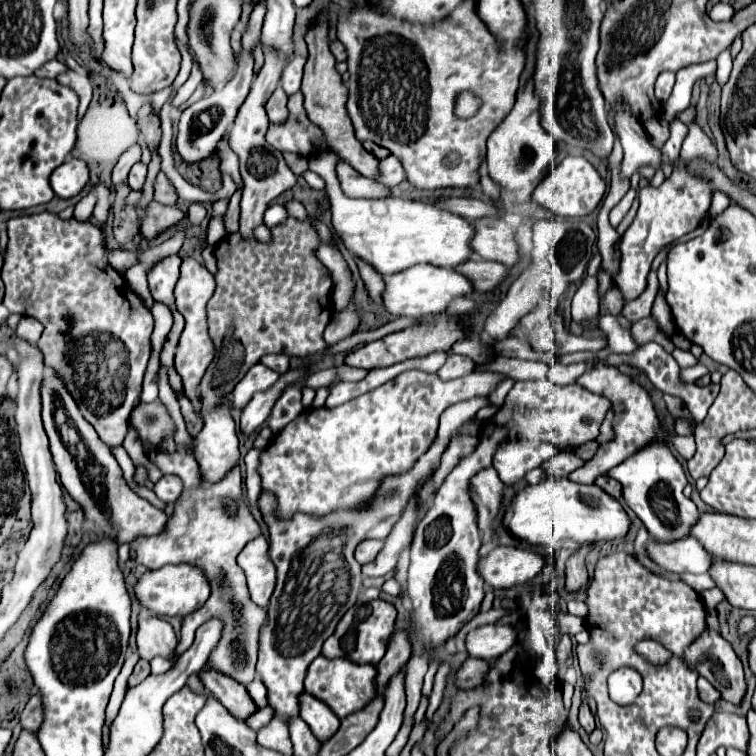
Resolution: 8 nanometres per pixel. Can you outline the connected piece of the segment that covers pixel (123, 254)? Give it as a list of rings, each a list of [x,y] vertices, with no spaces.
[[[116,249],[108,255],[108,261],[116,269],[128,269],[136,263],[136,257],[138,257],[138,253],[132,253],[132,251],[126,251],[126,249]]]

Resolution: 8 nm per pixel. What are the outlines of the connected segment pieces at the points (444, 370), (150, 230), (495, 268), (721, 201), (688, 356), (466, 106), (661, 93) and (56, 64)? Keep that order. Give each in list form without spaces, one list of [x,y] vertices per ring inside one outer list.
[[[448,353],[446,363],[438,369],[436,375],[440,379],[454,379],[454,377],[460,377],[460,375],[466,375],[466,373],[474,371],[472,367],[474,367],[474,361],[468,359],[466,355],[462,357],[462,355],[456,355],[456,353]]]
[[[156,201],[150,203],[148,211],[146,211],[146,217],[142,221],[142,237],[152,241],[156,239],[160,233],[164,233],[166,229],[178,225],[182,219],[184,219],[184,211],[180,207],[166,207],[166,205],[160,205]]]
[[[470,259],[464,263],[464,267],[456,267],[454,271],[464,271],[468,279],[472,279],[472,287],[476,291],[490,291],[496,285],[500,285],[508,273],[508,269],[502,263],[496,261],[484,261],[484,259]]]
[[[714,191],[714,197],[712,197],[712,207],[710,207],[710,215],[714,217],[718,211],[722,213],[722,211],[724,211],[724,207],[728,207],[728,203],[730,203],[730,199],[728,199],[724,193]]]
[[[674,349],[674,359],[676,359],[676,363],[680,365],[680,367],[692,367],[692,365],[696,365],[698,361],[696,361],[696,357],[690,353],[690,351],[684,351],[684,349]]]
[[[462,93],[460,99],[458,99],[458,103],[456,103],[458,117],[464,117],[464,115],[468,117],[468,115],[476,113],[476,109],[478,109],[478,101],[470,93]]]
[[[666,71],[662,73],[658,79],[656,79],[656,99],[660,99],[660,103],[664,105],[672,93],[672,87],[674,87],[674,81],[676,81],[676,73],[672,71]]]
[[[52,59],[52,61],[48,61],[42,69],[36,69],[34,75],[38,75],[38,77],[56,77],[56,75],[60,75],[60,73],[64,73],[64,71],[66,71],[66,67],[64,67],[60,61]]]

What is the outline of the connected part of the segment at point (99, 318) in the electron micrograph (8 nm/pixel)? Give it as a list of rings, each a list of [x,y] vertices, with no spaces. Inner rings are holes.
[[[54,213],[14,217],[14,219],[8,221],[8,237],[10,239],[8,239],[8,245],[6,245],[6,251],[4,251],[4,265],[2,265],[2,281],[4,281],[4,287],[6,287],[6,293],[4,293],[4,301],[2,303],[8,307],[10,313],[18,313],[18,315],[24,315],[24,317],[34,317],[34,319],[38,319],[44,325],[44,333],[42,333],[40,343],[38,343],[38,349],[42,351],[42,357],[44,357],[44,365],[48,369],[54,369],[60,375],[60,379],[64,379],[64,385],[68,387],[68,391],[76,399],[80,413],[84,415],[84,419],[88,423],[92,423],[92,427],[96,429],[98,437],[106,445],[112,445],[112,447],[122,445],[122,441],[126,437],[128,417],[130,417],[130,411],[132,411],[134,401],[138,399],[138,395],[142,391],[142,377],[144,377],[144,371],[146,371],[146,365],[148,365],[148,359],[150,359],[150,335],[152,335],[152,327],[154,327],[152,313],[144,307],[144,303],[140,301],[140,297],[124,283],[122,275],[118,275],[106,263],[104,247],[102,247],[102,233],[90,221],[80,223],[74,217],[68,219],[68,221],[62,221]]]

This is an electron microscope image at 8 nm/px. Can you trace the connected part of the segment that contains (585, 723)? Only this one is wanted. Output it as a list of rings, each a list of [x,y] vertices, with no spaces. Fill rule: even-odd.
[[[584,701],[584,705],[580,707],[580,725],[584,727],[584,731],[590,735],[592,731],[594,731],[594,715],[590,713],[590,707],[588,707],[588,703]]]

